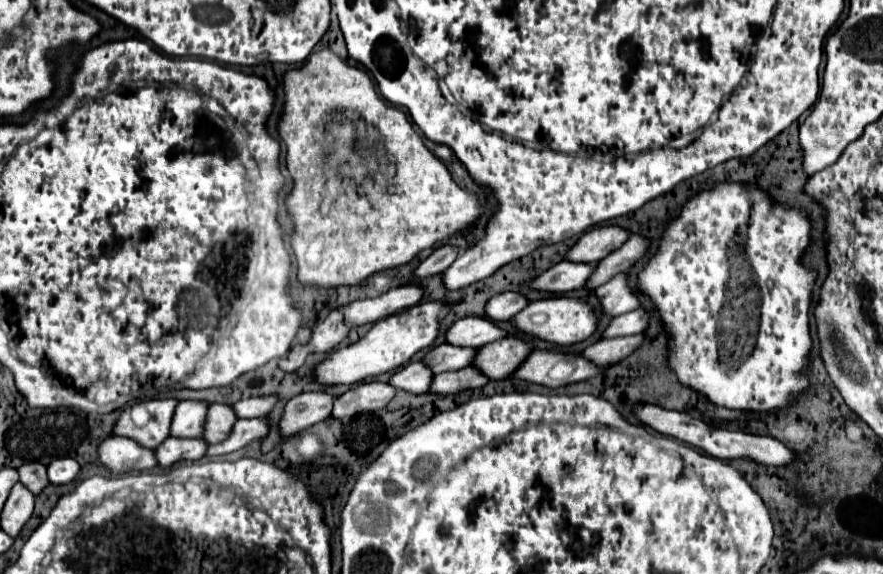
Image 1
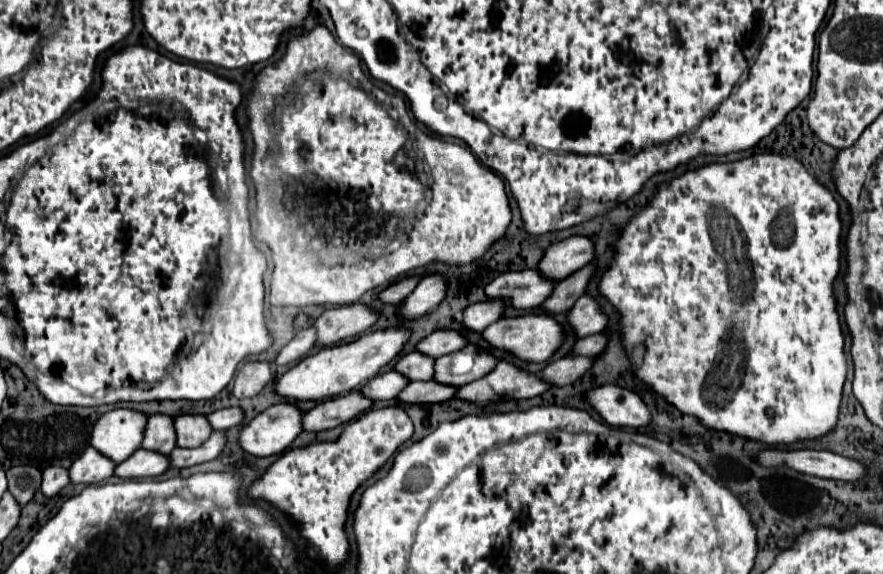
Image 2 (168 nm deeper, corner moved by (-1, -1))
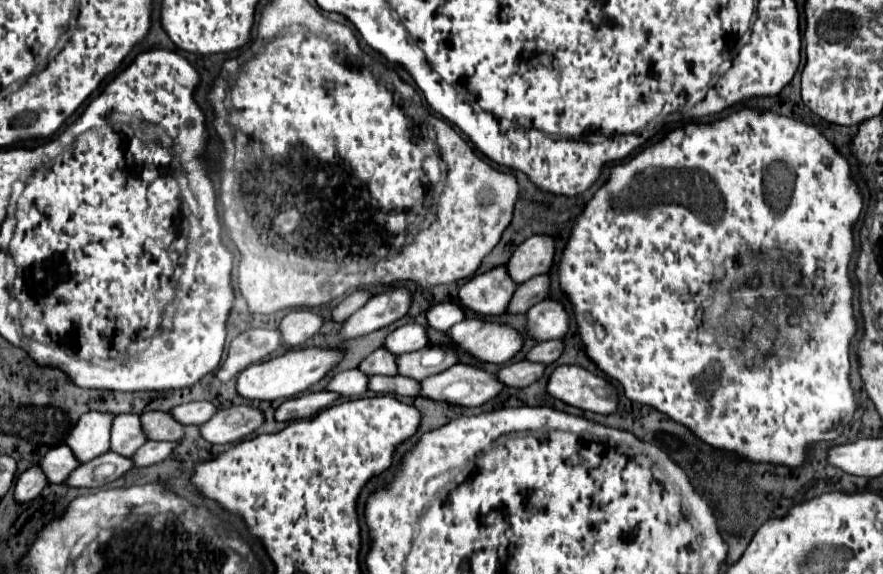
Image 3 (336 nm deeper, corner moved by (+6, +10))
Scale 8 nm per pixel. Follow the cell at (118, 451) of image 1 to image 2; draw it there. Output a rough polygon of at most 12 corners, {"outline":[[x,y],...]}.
{"outline":[[86,448],[68,468],[72,484],[100,484],[114,466]]}

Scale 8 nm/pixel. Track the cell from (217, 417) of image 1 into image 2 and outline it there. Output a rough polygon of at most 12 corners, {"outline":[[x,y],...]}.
{"outline":[[176,416],[176,446],[196,448],[212,428],[206,416]]}

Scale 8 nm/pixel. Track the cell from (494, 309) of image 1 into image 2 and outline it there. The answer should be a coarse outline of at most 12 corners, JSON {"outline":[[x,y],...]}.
{"outline":[[486,300],[464,308],[462,326],[482,332],[502,318],[506,304]]}

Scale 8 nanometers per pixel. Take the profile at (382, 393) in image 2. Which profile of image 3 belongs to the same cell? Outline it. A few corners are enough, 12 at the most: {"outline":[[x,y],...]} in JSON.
{"outline":[[361,369],[341,371],[327,391],[359,397],[369,389],[369,377]]}

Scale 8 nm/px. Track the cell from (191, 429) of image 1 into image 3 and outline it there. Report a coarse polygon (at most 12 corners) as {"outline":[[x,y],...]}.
{"outline":[[123,413],[111,429],[111,451],[131,457],[147,441],[141,415]]}

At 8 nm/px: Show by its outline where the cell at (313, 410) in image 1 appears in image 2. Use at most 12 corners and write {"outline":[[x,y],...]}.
{"outline":[[274,404],[246,422],[238,444],[252,456],[282,454],[302,412]]}

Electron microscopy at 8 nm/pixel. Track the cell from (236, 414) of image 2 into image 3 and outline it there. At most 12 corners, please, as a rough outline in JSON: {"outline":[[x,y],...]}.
{"outline":[[209,401],[185,403],[169,413],[183,425],[203,425],[217,407]]}

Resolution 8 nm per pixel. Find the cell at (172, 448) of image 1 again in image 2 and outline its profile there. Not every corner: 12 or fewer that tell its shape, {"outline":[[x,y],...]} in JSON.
{"outline":[[136,450],[114,468],[118,478],[152,478],[168,470],[168,458]]}

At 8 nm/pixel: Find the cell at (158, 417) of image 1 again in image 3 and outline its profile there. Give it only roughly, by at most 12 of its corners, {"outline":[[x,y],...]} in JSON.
{"outline":[[85,413],[67,437],[81,463],[109,451],[113,413]]}

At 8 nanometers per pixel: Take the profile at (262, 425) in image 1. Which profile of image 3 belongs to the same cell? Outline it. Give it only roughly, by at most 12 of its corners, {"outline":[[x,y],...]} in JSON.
{"outline":[[147,441],[131,459],[135,467],[165,461],[179,443]]}

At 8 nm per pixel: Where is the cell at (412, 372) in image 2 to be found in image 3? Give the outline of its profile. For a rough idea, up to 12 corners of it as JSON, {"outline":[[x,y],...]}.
{"outline":[[381,347],[359,369],[397,375],[397,355]]}

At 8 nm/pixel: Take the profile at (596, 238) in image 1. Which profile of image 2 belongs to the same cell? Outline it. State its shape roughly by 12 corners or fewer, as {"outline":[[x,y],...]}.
{"outline":[[572,236],[548,246],[536,270],[558,282],[594,258],[592,242]]}

